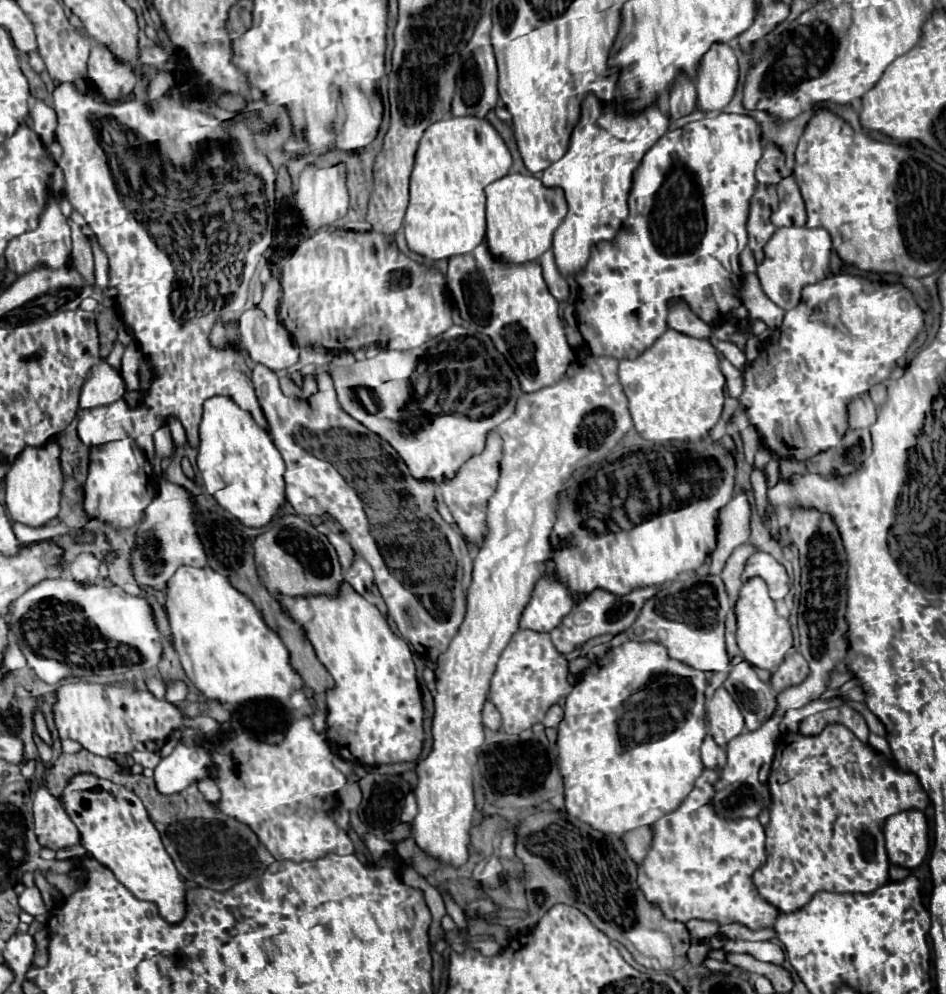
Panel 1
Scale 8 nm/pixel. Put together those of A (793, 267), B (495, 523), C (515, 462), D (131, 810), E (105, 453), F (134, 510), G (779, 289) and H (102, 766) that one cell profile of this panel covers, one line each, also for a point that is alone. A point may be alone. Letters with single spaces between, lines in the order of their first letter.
A G
B C
D
E F
H

